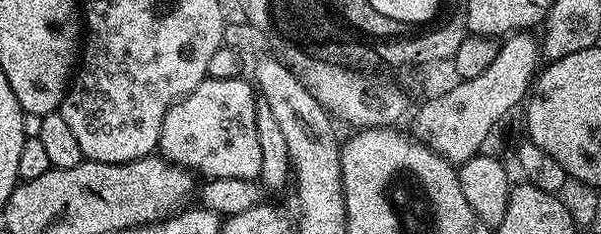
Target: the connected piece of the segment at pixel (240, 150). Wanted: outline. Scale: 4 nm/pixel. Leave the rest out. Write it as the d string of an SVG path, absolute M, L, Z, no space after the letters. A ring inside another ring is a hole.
M242 76L233 79L207 77L193 91L169 107L161 123L158 152L207 179L236 177L254 181L261 171L261 147L257 143L256 90Z

